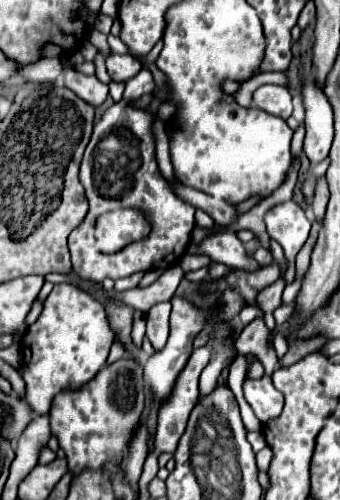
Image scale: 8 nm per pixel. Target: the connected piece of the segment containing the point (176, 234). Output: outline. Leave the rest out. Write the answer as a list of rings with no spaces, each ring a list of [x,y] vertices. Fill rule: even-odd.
[[[141,70],[137,78],[131,78],[125,84],[123,100],[113,104],[103,118],[95,124],[93,136],[87,144],[83,162],[81,162],[81,182],[85,186],[85,194],[89,200],[89,212],[83,218],[83,222],[69,234],[69,250],[71,250],[71,262],[77,276],[91,282],[103,282],[105,278],[123,278],[133,272],[141,270],[155,270],[155,268],[171,268],[179,264],[179,258],[185,254],[191,238],[191,230],[195,226],[195,208],[179,198],[173,192],[173,186],[163,178],[157,166],[155,158],[155,114],[137,108],[133,102],[139,100],[143,94],[153,92],[155,82],[149,70]],[[113,208],[141,208],[147,212],[149,222],[153,226],[153,232],[135,244],[129,244],[125,250],[119,250],[117,254],[101,254],[93,248],[89,232],[93,228],[93,222],[99,214],[113,210]]]

